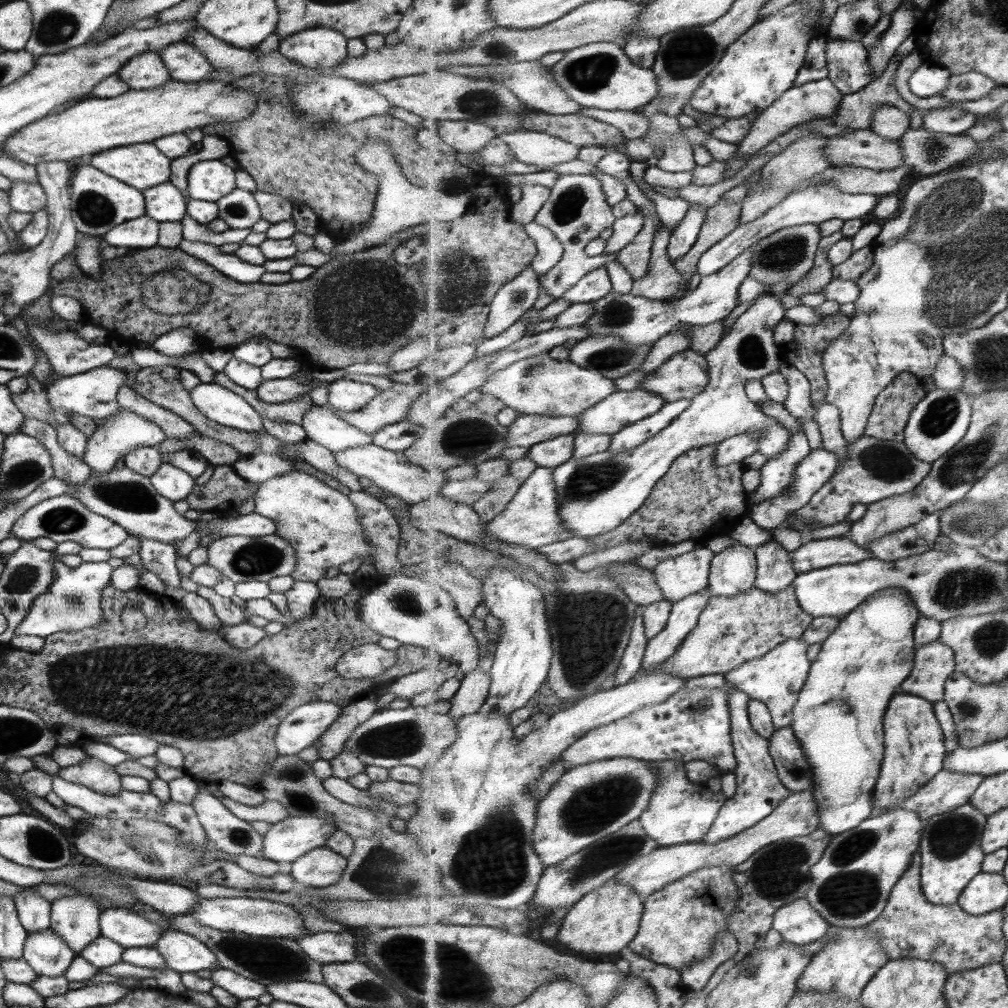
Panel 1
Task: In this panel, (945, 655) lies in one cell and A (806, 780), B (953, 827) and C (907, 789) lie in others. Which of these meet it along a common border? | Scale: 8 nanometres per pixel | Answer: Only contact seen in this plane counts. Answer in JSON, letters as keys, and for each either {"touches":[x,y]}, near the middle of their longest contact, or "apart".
{"A":"apart","B":"apart","C":{"touches":[918,696]}}

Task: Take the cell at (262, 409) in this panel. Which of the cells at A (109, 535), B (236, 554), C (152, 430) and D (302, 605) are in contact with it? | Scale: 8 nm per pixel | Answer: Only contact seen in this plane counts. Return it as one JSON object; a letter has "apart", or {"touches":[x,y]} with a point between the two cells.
{"A":"apart","B":"apart","C":"apart","D":"apart"}

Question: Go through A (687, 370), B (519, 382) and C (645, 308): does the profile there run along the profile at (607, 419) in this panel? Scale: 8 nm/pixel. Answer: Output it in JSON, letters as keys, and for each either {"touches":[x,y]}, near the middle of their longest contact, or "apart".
{"A":{"touches":[654,391]},"B":{"touches":[596,403]},"C":"apart"}

